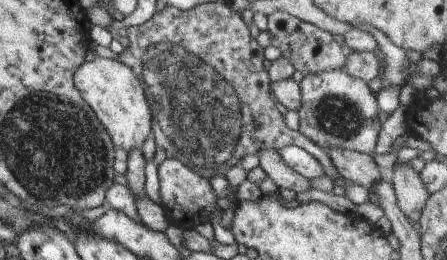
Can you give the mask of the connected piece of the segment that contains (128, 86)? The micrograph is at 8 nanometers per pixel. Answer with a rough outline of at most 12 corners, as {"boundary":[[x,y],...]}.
{"boundary":[[95,57],[71,82],[125,153],[152,133],[129,67]]}

